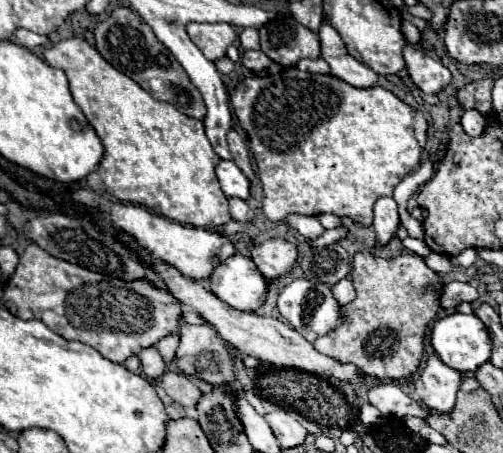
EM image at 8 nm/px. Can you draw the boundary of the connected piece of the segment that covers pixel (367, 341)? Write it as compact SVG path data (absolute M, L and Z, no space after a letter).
M359 250L353 258L353 270L351 280L357 290L357 298L347 304L347 326L339 326L335 334L327 334L327 338L319 338L315 342L315 350L341 362L341 364L353 364L357 366L361 376L373 376L373 378L409 378L417 372L421 358L423 358L423 336L427 324L441 312L439 298L443 294L443 278L427 268L421 256L403 252L395 258L381 258L373 252Z

